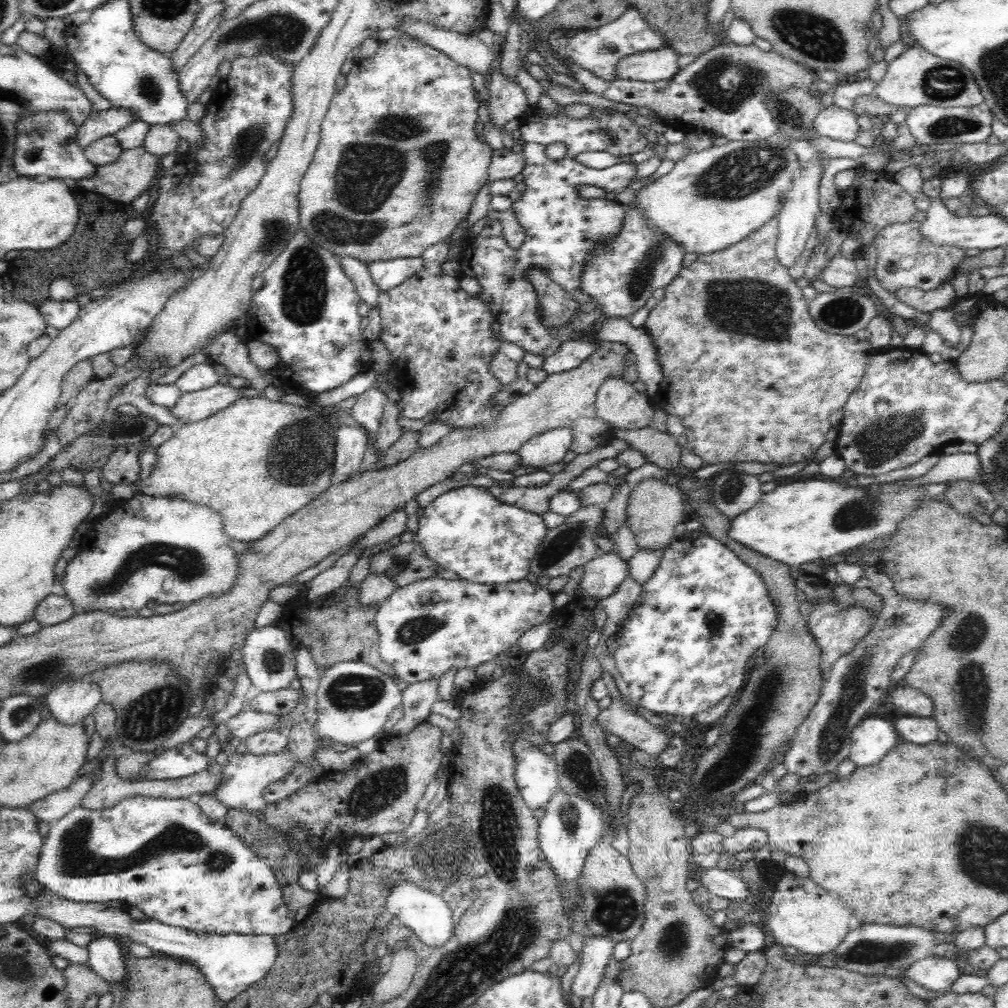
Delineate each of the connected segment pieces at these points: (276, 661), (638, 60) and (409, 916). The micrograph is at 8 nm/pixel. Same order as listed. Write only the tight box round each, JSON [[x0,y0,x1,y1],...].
[[240,623,297,692],[614,47,679,82],[385,881,452,947]]

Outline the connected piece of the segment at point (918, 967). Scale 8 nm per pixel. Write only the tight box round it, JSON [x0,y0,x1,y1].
[901,954,960,992]

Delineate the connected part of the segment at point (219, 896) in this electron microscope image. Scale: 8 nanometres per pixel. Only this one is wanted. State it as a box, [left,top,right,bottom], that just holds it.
[36,796,297,938]

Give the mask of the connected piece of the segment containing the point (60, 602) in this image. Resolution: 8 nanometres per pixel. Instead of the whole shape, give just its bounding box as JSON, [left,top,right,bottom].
[32,592,74,628]

